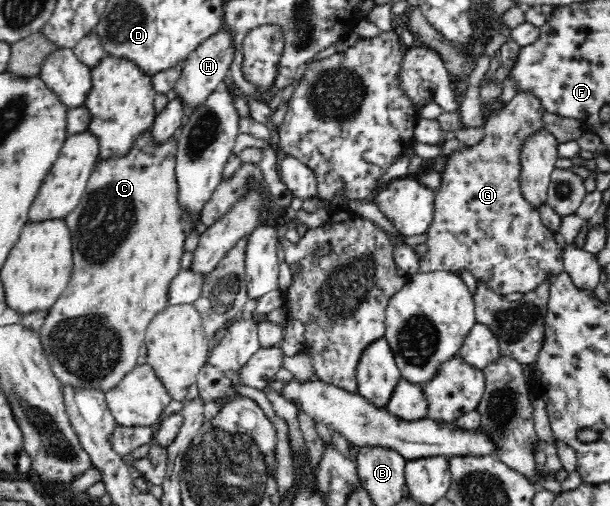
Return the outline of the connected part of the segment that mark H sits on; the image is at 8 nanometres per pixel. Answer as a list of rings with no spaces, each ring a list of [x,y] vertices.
[[[220,28],[216,33],[201,41],[196,49],[193,49],[184,62],[184,70],[180,80],[175,83],[176,95],[186,102],[186,113],[189,114],[198,104],[201,104],[205,97],[208,97],[222,83],[229,80],[230,71],[234,62],[236,44],[232,42],[232,30]]]

